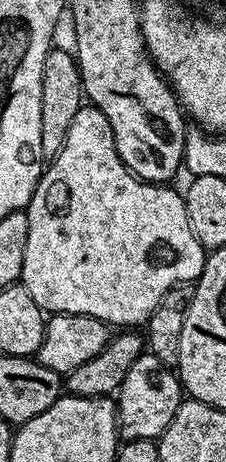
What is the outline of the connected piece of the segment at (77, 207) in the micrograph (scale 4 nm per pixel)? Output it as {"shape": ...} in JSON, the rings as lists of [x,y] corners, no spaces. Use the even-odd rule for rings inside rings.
{"shape":[[[91,103],[81,104],[78,115],[74,115],[74,123],[70,123],[70,132],[66,135],[66,143],[62,143],[62,151],[58,151],[56,157],[47,162],[44,174],[40,177],[38,187],[34,191],[32,201],[26,210],[30,231],[26,235],[26,251],[22,255],[22,271],[19,284],[30,291],[34,303],[44,310],[45,314],[73,313],[74,315],[90,315],[99,321],[108,322],[109,326],[116,327],[140,327],[147,322],[148,316],[158,307],[158,299],[170,291],[170,287],[192,283],[199,278],[204,269],[206,250],[198,243],[194,231],[190,227],[190,219],[186,215],[183,196],[179,192],[168,189],[167,184],[154,185],[151,181],[142,181],[135,177],[122,163],[118,151],[114,147],[114,135],[110,131],[110,122],[106,115],[98,111]]]}

